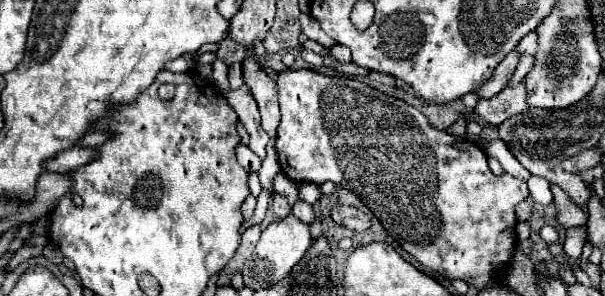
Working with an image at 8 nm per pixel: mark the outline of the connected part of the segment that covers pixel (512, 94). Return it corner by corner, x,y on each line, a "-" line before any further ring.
516,83
516,85
508,85
504,87
498,95
490,97
490,99
482,99
476,105
476,113
490,125
500,125
502,121
506,121
510,115
518,115
528,111
528,93
526,93
526,85

